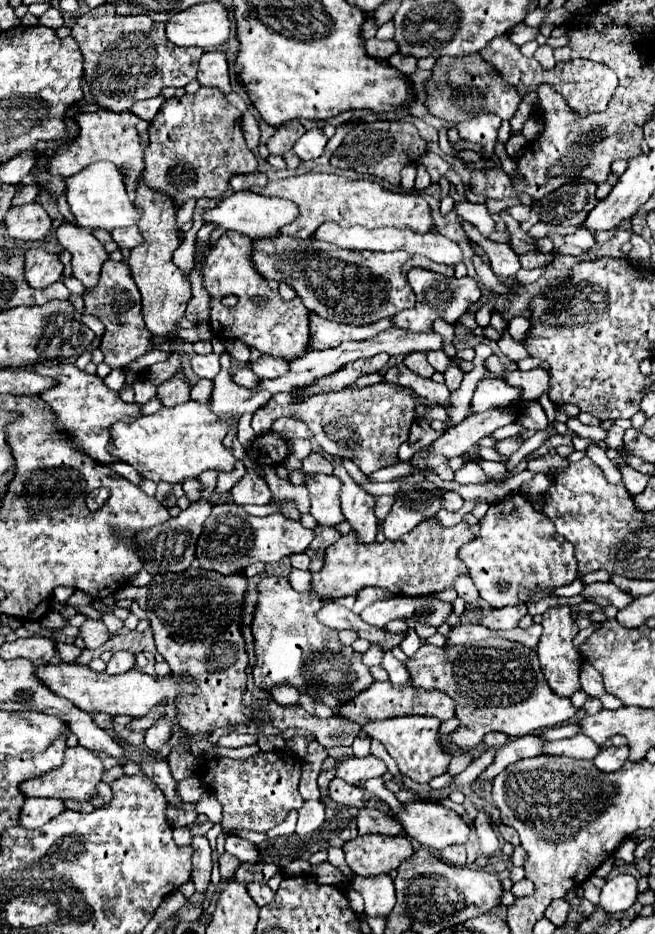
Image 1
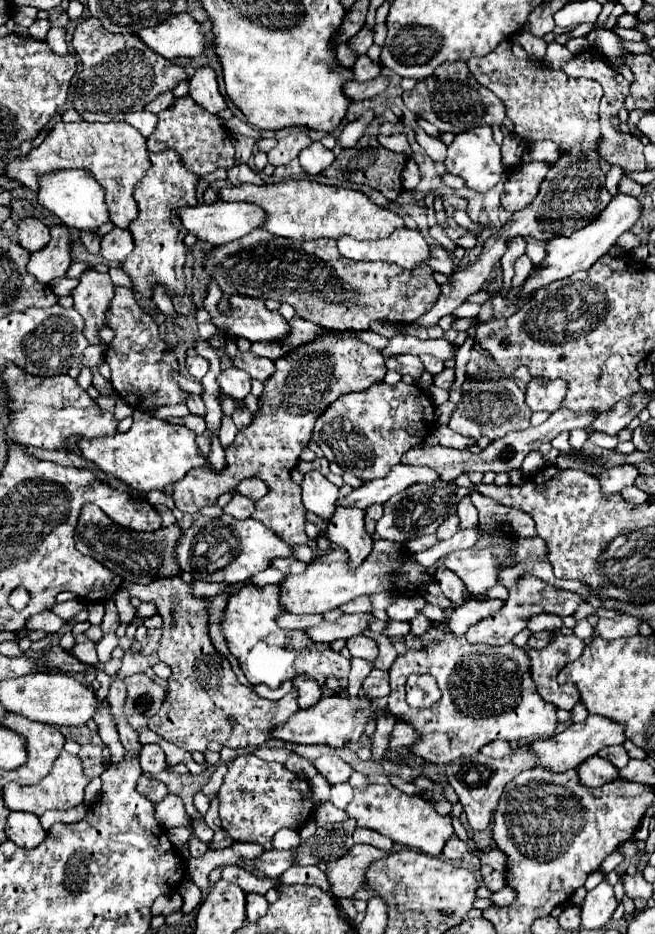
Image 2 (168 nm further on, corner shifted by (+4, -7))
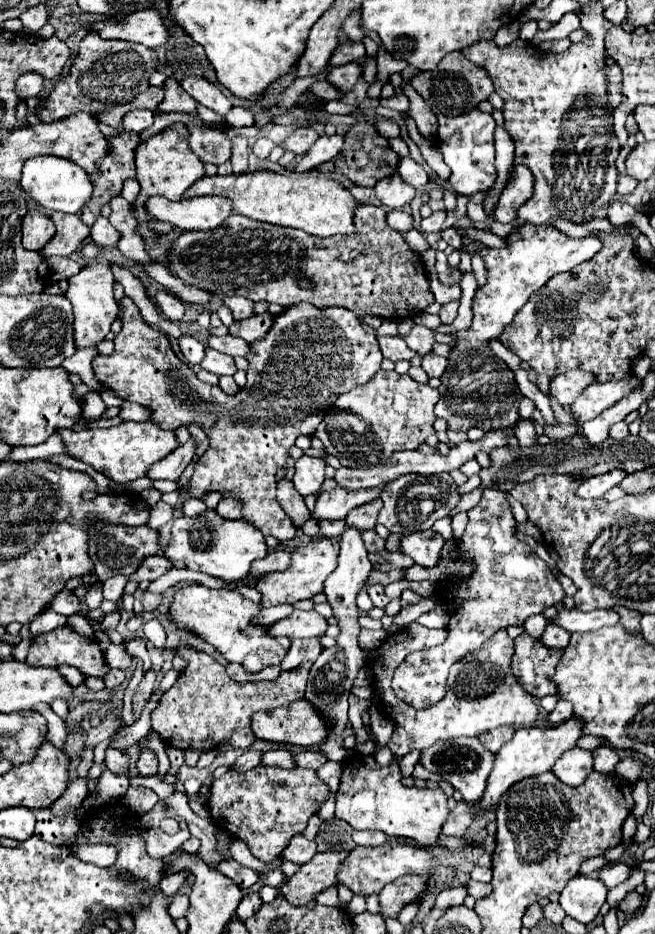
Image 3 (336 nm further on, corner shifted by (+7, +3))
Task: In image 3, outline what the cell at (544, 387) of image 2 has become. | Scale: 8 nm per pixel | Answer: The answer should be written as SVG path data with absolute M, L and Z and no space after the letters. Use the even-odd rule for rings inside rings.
M574 369L554 377L550 381L550 391L552 391L552 397L556 397L564 405L564 409L568 409L568 405L572 405L572 401L576 401L576 397L594 381L596 381L594 373Z

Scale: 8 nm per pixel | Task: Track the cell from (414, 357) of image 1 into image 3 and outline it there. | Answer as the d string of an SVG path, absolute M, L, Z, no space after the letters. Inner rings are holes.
M378 335L378 345L384 357L392 359L392 361L402 361L402 359L412 359L416 353L412 353L412 349L408 349L408 345L404 343L402 337L390 337L390 335Z

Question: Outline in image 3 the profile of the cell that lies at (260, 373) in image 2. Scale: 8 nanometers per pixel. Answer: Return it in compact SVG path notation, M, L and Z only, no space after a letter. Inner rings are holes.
M210 335L208 337L208 343L206 343L210 349L216 349L220 353L226 353L226 355L232 355L232 357L246 357L250 353L250 347L246 341L240 341L240 337L232 337L232 335L224 335L224 337L214 337Z

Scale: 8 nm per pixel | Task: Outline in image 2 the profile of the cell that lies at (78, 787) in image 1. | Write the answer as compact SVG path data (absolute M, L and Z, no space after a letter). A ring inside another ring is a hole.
M61 751L61 755L57 757L51 773L39 781L37 785L17 785L17 783L9 783L3 787L3 799L5 805L11 811L27 811L27 813L35 813L35 815L43 815L49 809L71 809L83 803L83 795L85 795L85 787L89 785L89 777L83 773L83 763L77 755L69 755L67 751Z

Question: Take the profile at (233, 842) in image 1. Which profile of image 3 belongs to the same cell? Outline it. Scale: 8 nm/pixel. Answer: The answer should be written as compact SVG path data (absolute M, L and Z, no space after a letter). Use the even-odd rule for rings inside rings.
M294 835L292 841L288 843L286 851L284 851L284 857L286 857L286 861L292 861L292 863L302 865L308 859L312 859L316 853L318 853L318 849L316 849L316 843L314 841L304 839L304 835Z

